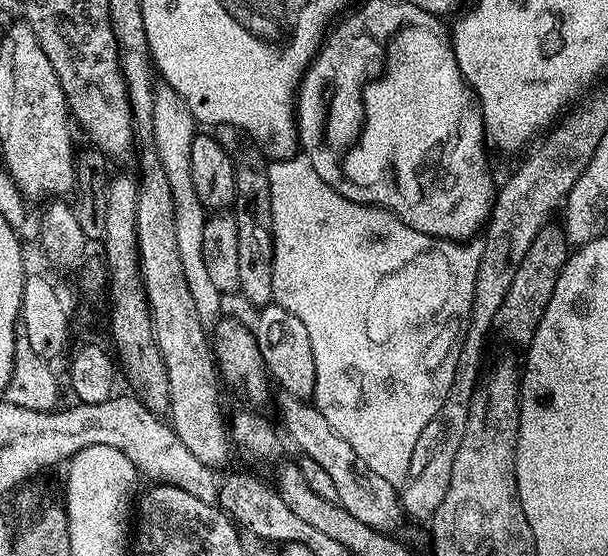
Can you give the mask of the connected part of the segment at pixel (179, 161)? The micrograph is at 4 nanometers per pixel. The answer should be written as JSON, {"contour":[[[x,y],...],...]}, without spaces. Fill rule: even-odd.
{"contour":[[[162,85],[155,92],[151,142],[170,182],[175,205],[174,229],[178,240],[178,258],[182,261],[182,273],[186,273],[186,285],[190,285],[190,297],[194,297],[194,309],[198,309],[198,321],[204,331],[211,333],[215,331],[217,323],[222,318],[220,312],[222,293],[216,288],[214,281],[210,281],[210,273],[206,273],[206,257],[202,257],[202,229],[206,229],[206,221],[210,215],[198,199],[197,190],[194,189],[194,179],[191,176],[190,151],[198,134],[198,124],[186,101],[172,87]]]}

